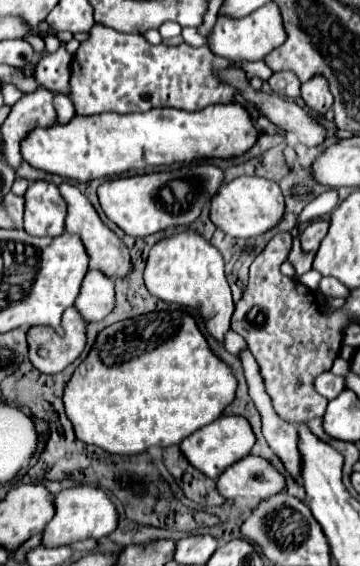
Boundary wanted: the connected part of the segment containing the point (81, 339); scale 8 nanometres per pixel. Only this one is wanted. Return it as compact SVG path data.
M75 309L65 311L63 315L71 331L65 331L63 325L59 333L53 327L31 327L27 331L29 361L41 373L61 373L69 363L73 363L81 355L85 347L87 323Z

